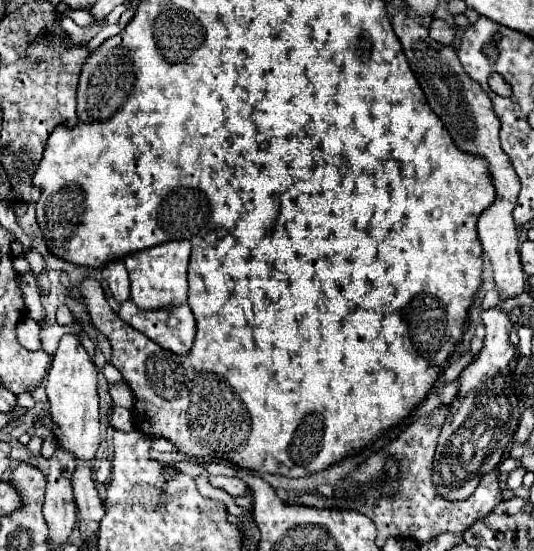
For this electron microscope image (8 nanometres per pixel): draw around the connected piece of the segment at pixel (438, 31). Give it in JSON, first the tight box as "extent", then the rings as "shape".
{"extent":[429,19,455,45],"shape":[[[433,19],[431,25],[429,25],[429,33],[435,41],[443,43],[443,45],[449,45],[453,39],[455,39],[455,27],[451,27],[447,21],[443,19]]]}

